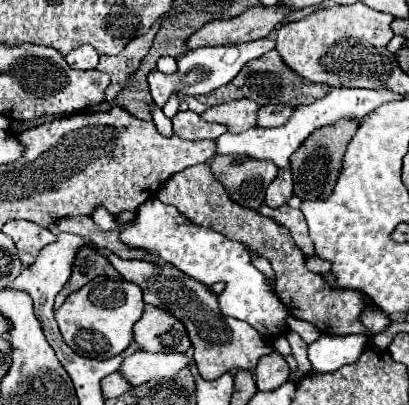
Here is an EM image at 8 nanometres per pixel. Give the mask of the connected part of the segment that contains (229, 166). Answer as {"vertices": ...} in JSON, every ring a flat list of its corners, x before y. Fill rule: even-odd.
{"vertices":[[216,155,210,161,210,171,222,183,228,197,248,209,258,209,264,203,264,191,278,175,274,163,240,155]]}

